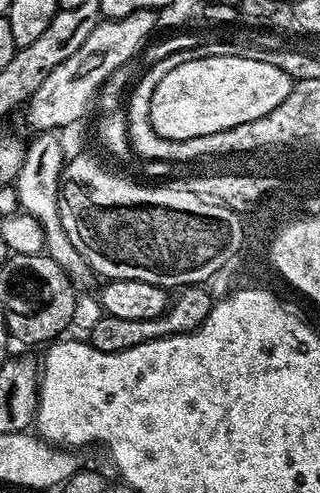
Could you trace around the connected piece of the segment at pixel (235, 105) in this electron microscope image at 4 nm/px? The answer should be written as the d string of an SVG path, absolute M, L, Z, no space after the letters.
M242 53L190 60L177 65L156 85L151 100L151 126L170 141L191 140L224 132L225 129L267 116L268 112L283 103L294 83L288 72L280 72L274 64L264 64L260 56L248 58Z

